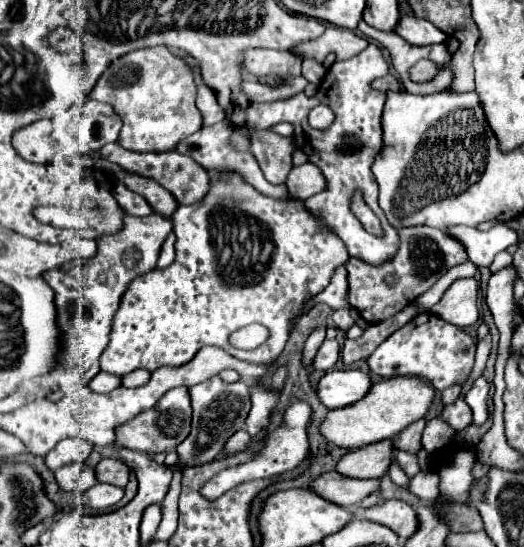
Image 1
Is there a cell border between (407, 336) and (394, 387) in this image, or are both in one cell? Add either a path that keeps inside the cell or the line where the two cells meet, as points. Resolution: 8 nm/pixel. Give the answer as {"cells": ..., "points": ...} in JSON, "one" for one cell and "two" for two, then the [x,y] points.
{"cells":"two","points":[[383,379],[398,376],[420,377],[426,379],[429,383],[431,383],[435,389]]}

